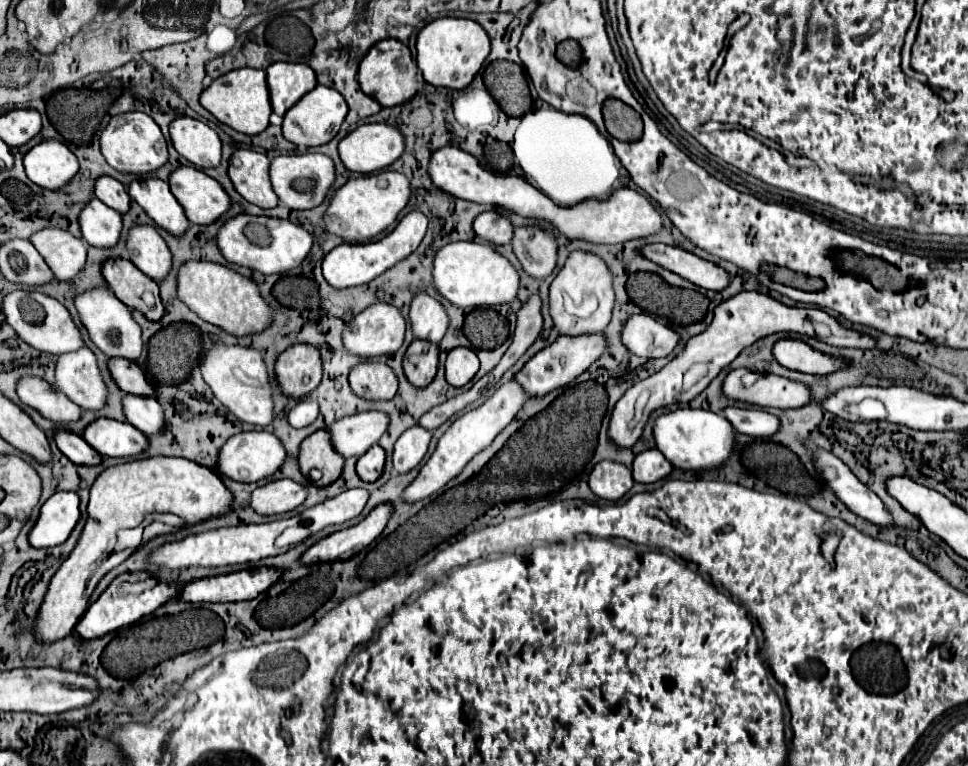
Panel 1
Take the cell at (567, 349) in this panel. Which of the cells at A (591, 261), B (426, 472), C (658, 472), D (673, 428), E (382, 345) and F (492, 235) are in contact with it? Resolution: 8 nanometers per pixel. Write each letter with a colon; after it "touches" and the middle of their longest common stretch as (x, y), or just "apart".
A: touches (581, 335)
B: touches (521, 388)
C: apart
D: apart
E: apart
F: apart

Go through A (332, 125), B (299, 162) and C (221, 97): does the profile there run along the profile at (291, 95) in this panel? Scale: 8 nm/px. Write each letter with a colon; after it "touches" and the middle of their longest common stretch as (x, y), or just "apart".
A: touches (299, 100)
B: apart
C: touches (268, 91)

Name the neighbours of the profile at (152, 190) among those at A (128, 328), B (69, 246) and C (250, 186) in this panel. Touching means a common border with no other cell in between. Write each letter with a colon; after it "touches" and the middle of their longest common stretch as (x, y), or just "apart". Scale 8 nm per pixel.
A: apart
B: apart
C: apart

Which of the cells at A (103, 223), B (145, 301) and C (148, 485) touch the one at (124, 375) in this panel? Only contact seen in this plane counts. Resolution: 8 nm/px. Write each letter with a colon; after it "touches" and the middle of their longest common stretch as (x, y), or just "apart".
A: apart
B: apart
C: apart

